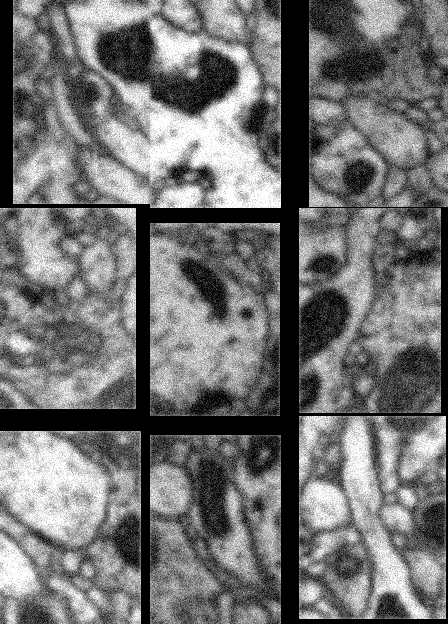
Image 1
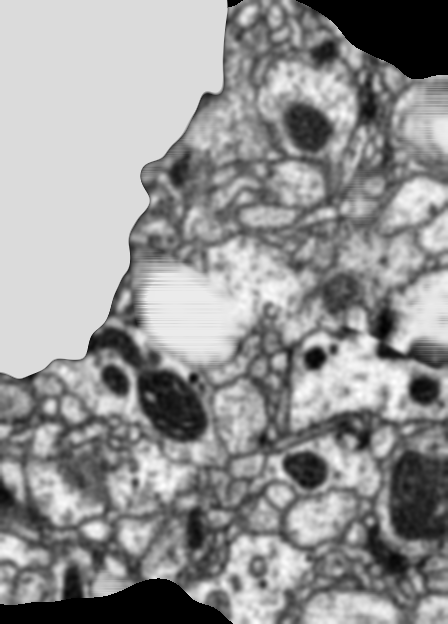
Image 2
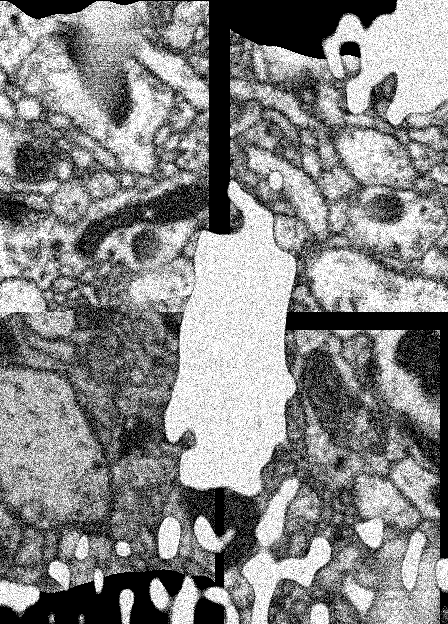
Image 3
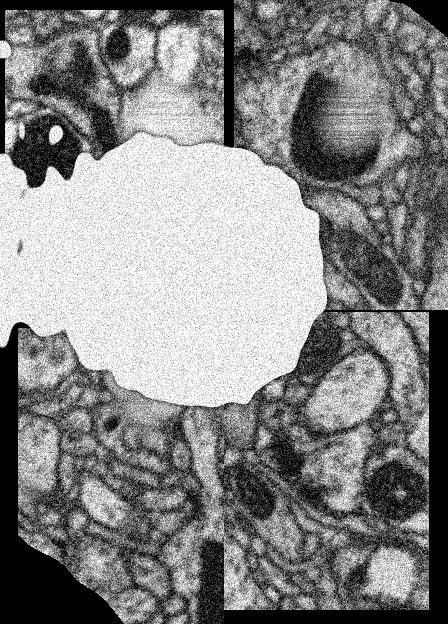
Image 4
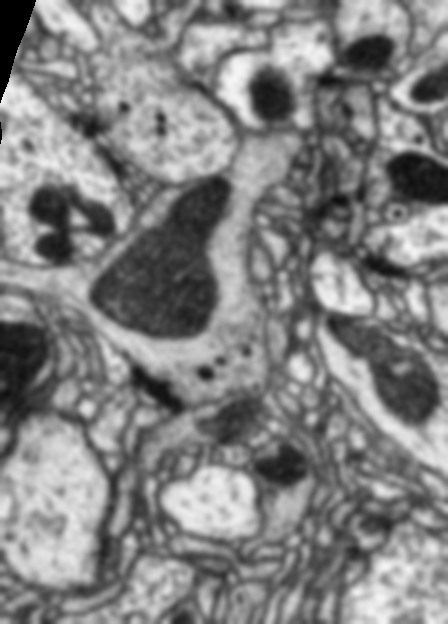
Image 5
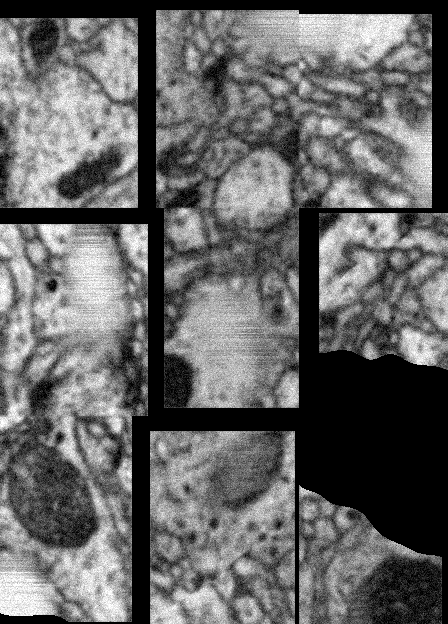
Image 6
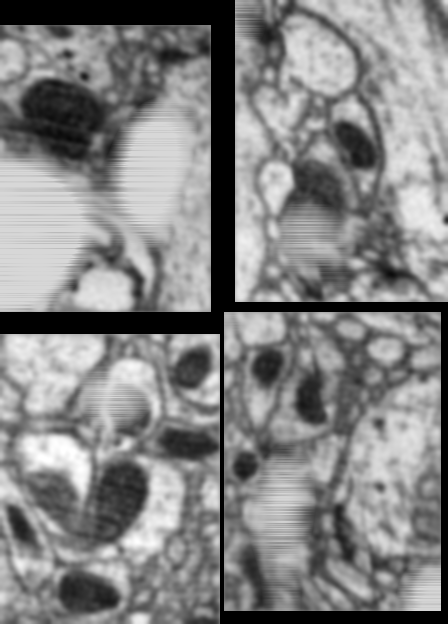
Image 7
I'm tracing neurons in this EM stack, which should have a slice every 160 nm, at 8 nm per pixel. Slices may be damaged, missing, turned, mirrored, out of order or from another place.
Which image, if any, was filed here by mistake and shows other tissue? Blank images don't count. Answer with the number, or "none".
7

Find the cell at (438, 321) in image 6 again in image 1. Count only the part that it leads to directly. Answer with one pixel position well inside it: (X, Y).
(402, 143)

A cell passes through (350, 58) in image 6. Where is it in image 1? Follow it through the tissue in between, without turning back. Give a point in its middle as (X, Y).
(163, 489)

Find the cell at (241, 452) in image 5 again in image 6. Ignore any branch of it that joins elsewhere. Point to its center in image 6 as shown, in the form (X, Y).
(221, 154)

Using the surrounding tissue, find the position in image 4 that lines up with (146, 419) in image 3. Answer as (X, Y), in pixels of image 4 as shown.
(365, 238)

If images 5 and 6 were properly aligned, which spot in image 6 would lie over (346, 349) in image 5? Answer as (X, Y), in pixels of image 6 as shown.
(43, 423)

